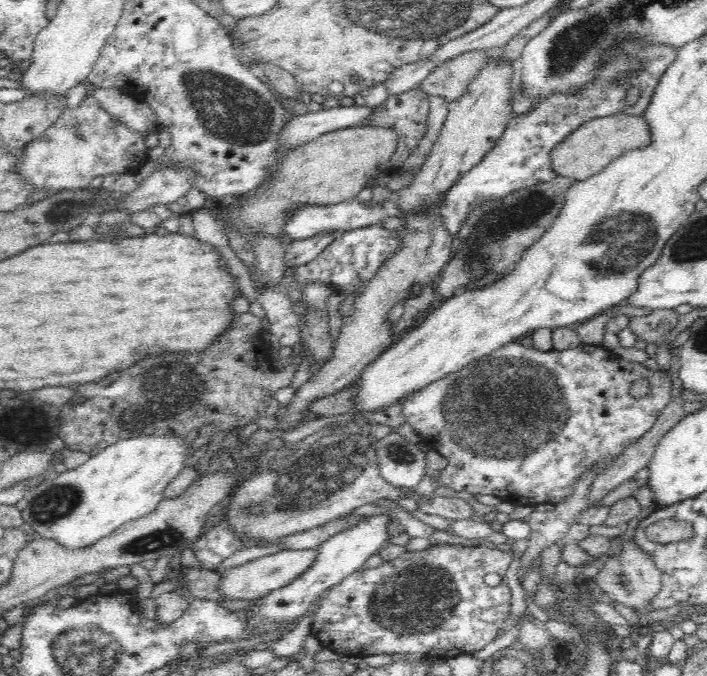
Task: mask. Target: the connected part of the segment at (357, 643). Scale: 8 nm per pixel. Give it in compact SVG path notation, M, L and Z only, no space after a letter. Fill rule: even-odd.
M430 545L422 552L406 552L395 560L384 562L378 568L358 570L341 584L330 588L326 598L312 612L312 635L323 648L341 655L357 657L371 654L421 654L432 657L472 655L496 640L499 628L510 616L512 594L506 580L506 572L514 560L514 550L500 552L481 546ZM488 574L502 577L498 586L488 586L484 578Z

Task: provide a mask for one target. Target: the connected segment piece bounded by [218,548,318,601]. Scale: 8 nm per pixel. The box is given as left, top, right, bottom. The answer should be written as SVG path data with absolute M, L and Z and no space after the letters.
M317 549L309 550L282 550L270 556L262 556L256 560L246 562L242 566L234 566L228 568L220 574L222 580L218 584L220 595L226 600L255 600L264 598L274 590L288 586L290 582L296 582L296 578L302 578L302 574L306 574L306 570L314 564L318 556Z

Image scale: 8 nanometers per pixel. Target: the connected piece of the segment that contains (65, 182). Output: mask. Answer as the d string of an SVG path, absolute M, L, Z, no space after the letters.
M91 95L78 108L67 107L42 138L26 144L21 157L17 158L17 169L23 180L34 189L84 189L90 187L95 176L136 174L148 160L149 147L148 139L118 123Z

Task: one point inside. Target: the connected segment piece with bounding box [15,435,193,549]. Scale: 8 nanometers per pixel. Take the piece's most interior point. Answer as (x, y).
(124, 481)

